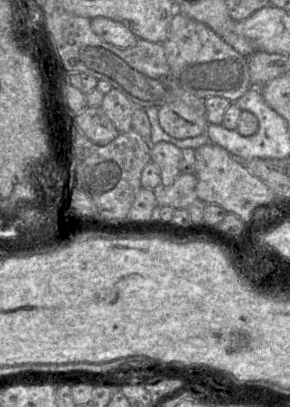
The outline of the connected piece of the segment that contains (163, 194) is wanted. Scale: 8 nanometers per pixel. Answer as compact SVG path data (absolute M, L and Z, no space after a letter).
M180 174L171 186L162 186L156 190L157 205L170 206L173 209L187 209L198 199L197 178L194 174Z

